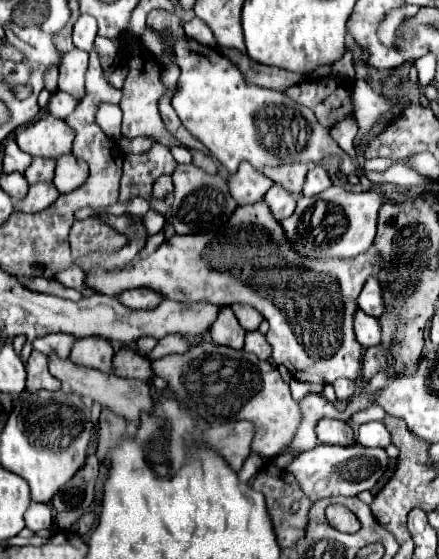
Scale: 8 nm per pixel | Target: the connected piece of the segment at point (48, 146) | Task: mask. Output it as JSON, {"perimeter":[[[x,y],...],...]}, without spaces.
{"perimeter":[[[46,114],[36,122],[20,128],[16,132],[16,144],[30,156],[58,158],[72,150],[72,128],[62,120]]]}

